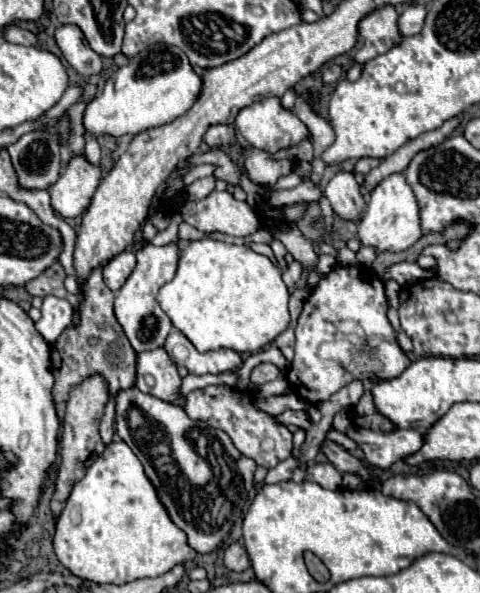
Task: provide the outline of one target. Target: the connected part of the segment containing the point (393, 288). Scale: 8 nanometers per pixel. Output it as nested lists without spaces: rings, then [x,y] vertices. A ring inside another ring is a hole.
[[[386,280],[384,288],[386,288],[386,298],[388,298],[388,304],[390,304],[392,308],[398,308],[398,292],[400,292],[398,282],[390,282],[390,280]]]

